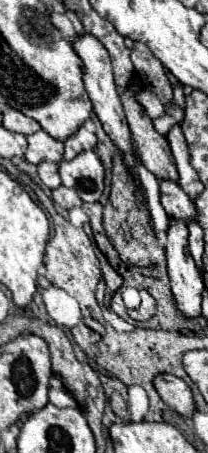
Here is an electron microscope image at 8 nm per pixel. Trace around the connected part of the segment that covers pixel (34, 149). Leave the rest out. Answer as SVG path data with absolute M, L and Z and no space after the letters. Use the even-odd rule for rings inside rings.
M38 131L38 133L32 133L26 137L28 139L28 149L24 153L24 159L28 163L34 163L38 165L40 161L48 159L48 161L62 161L62 151L64 151L64 145L62 141L58 139L52 139L46 131Z

